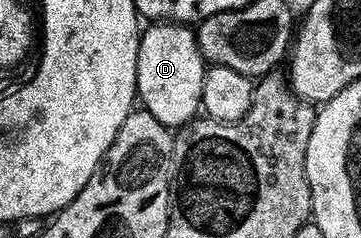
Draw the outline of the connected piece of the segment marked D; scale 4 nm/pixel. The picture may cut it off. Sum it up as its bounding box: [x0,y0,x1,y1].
[135,23,204,127]

